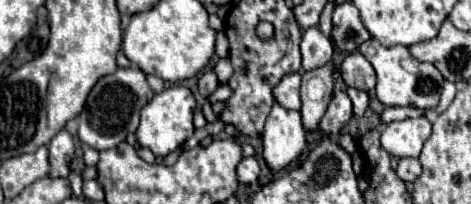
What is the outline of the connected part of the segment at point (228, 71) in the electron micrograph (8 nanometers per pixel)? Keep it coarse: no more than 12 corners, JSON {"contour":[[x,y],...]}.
{"contour":[[219,59],[215,73],[219,83],[225,85],[233,75],[229,59]]}

